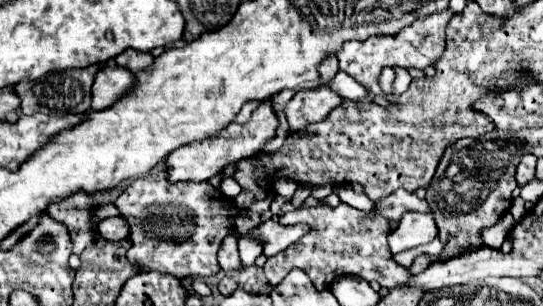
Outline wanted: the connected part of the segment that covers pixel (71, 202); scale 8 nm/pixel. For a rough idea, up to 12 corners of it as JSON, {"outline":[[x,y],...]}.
{"outline":[[76,191],[46,215],[68,227],[76,255],[98,237],[94,195]]}

